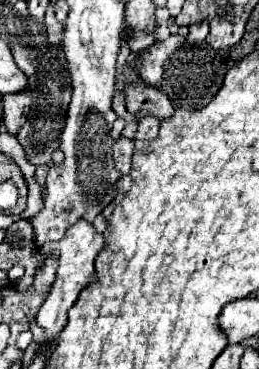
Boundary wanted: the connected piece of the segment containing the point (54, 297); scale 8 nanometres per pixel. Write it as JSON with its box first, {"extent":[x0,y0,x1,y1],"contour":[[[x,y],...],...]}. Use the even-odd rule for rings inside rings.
{"extent":[37,222,105,346],"contour":[[[77,222],[65,232],[65,236],[59,242],[49,242],[47,246],[43,246],[43,254],[49,254],[49,252],[59,254],[59,268],[57,268],[57,278],[53,282],[53,288],[37,312],[37,324],[45,330],[45,338],[41,340],[41,346],[57,338],[57,334],[67,324],[67,310],[75,304],[79,292],[95,280],[93,262],[103,246],[105,246],[105,236],[99,234],[91,222]]]}

